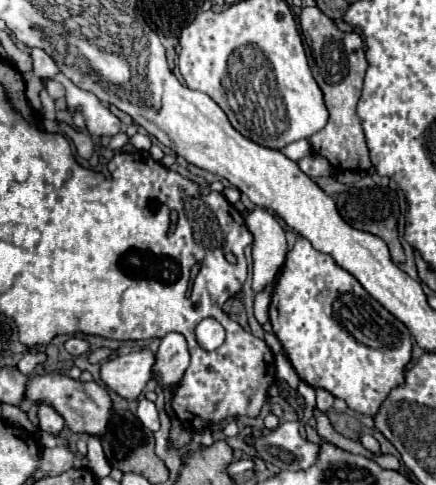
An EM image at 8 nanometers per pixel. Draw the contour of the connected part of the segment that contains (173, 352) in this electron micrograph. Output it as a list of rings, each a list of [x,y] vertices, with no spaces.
[[[178,332],[168,334],[166,338],[162,338],[160,348],[156,352],[156,362],[152,366],[154,380],[160,386],[174,386],[180,382],[188,364],[190,364],[190,354],[182,334]]]

